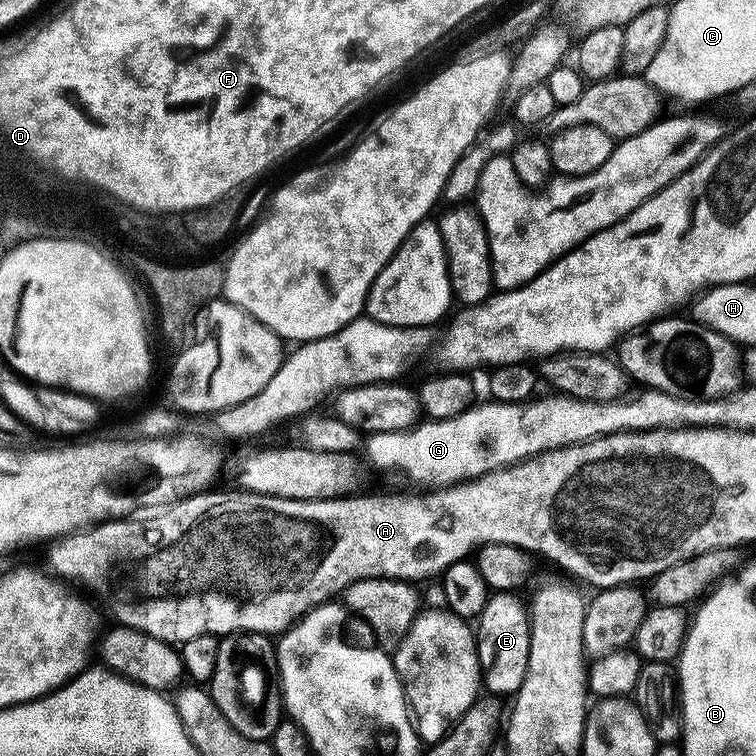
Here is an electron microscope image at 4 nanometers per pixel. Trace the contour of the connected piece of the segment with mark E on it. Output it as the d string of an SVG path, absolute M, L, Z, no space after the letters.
M512 592L489 595L488 605L478 617L480 629L475 629L476 653L480 659L482 684L496 696L511 697L522 686L530 658L530 612Z

